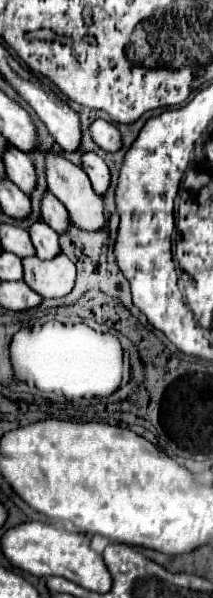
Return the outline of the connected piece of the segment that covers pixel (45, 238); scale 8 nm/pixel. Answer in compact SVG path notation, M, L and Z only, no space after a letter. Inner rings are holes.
M36 220L30 224L28 228L30 232L30 240L36 248L36 256L40 256L42 260L46 258L52 258L60 252L60 246L58 246L58 234L48 228L48 224L44 220Z

